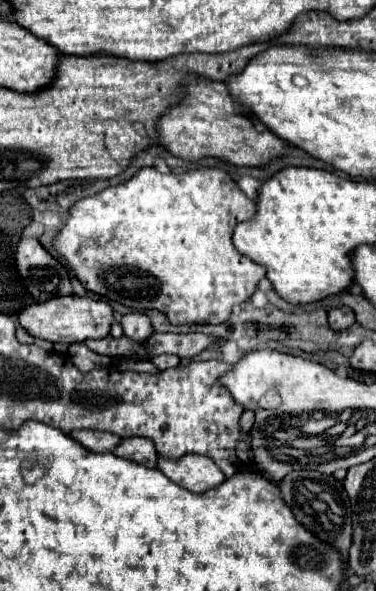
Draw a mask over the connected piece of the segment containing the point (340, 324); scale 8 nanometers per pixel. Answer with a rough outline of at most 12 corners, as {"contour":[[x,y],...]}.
{"contour":[[338,307],[328,313],[334,331],[348,329],[356,319],[350,307]]}

